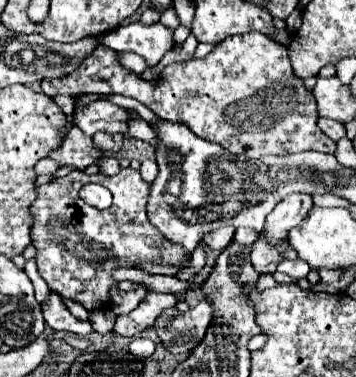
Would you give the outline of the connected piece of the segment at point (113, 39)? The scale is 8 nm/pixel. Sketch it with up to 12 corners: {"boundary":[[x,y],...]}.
{"boundary":[[137,20],[107,32],[107,48],[127,48],[155,66],[173,46],[173,30]]}

